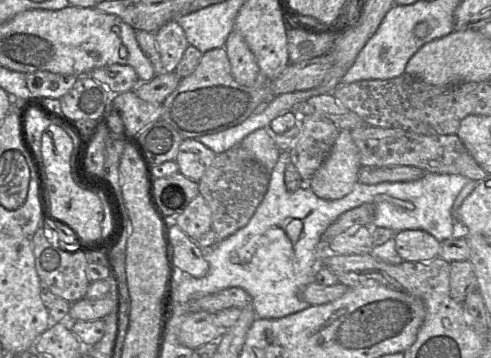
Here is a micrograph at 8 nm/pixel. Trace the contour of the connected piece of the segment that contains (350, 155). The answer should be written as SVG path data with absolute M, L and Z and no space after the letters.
M340 130L329 156L311 178L311 190L324 200L341 199L353 190L361 167L351 131Z

